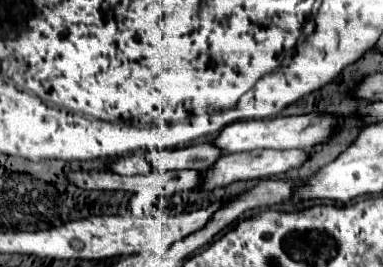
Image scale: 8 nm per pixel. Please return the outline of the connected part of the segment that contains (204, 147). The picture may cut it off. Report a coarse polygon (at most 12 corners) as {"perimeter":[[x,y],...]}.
{"perimeter":[[209,143],[151,149],[157,171],[205,171],[221,149]]}

